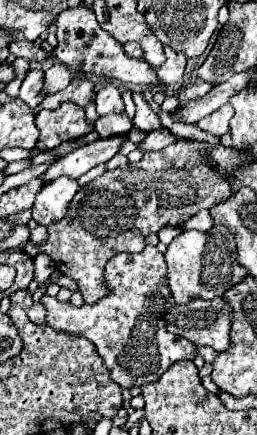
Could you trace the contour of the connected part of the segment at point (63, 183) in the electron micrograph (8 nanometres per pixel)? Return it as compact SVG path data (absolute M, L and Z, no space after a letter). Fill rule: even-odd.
M64 176L46 184L36 196L36 202L32 206L32 218L40 226L50 226L52 222L60 222L76 192L78 192L78 182Z

